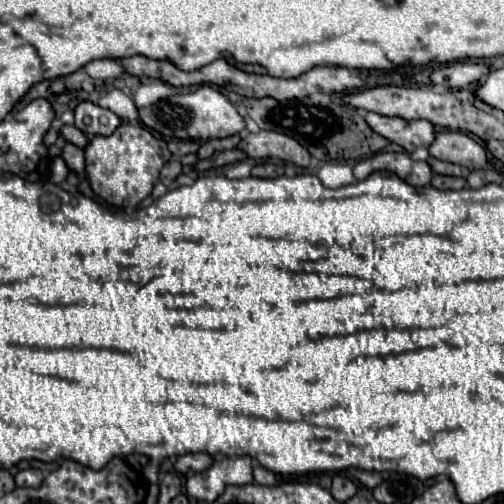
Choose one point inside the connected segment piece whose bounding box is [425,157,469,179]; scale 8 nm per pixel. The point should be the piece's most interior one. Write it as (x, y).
(441, 167)

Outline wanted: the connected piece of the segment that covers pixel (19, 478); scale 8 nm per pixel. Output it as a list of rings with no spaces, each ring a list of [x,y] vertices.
[[[27,468],[15,475],[15,483],[19,487],[39,487],[43,483],[43,473],[39,469]]]

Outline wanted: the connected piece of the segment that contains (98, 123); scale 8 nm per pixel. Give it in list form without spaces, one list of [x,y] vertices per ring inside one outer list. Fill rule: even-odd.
[[[83,101],[75,107],[75,127],[87,135],[111,135],[119,125],[121,125],[121,119],[101,105]],[[87,115],[91,119],[89,125],[85,125],[83,121]]]

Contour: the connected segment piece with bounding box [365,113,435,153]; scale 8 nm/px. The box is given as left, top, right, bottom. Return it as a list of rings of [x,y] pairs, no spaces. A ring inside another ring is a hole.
[[[367,113],[365,119],[373,131],[401,145],[409,153],[417,147],[429,147],[435,141],[435,127],[429,121],[405,121],[401,117],[385,117],[379,113]]]

